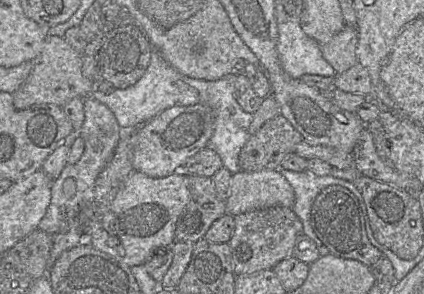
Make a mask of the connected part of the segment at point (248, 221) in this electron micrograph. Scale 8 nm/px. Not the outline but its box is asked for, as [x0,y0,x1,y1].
[228,206,303,276]

